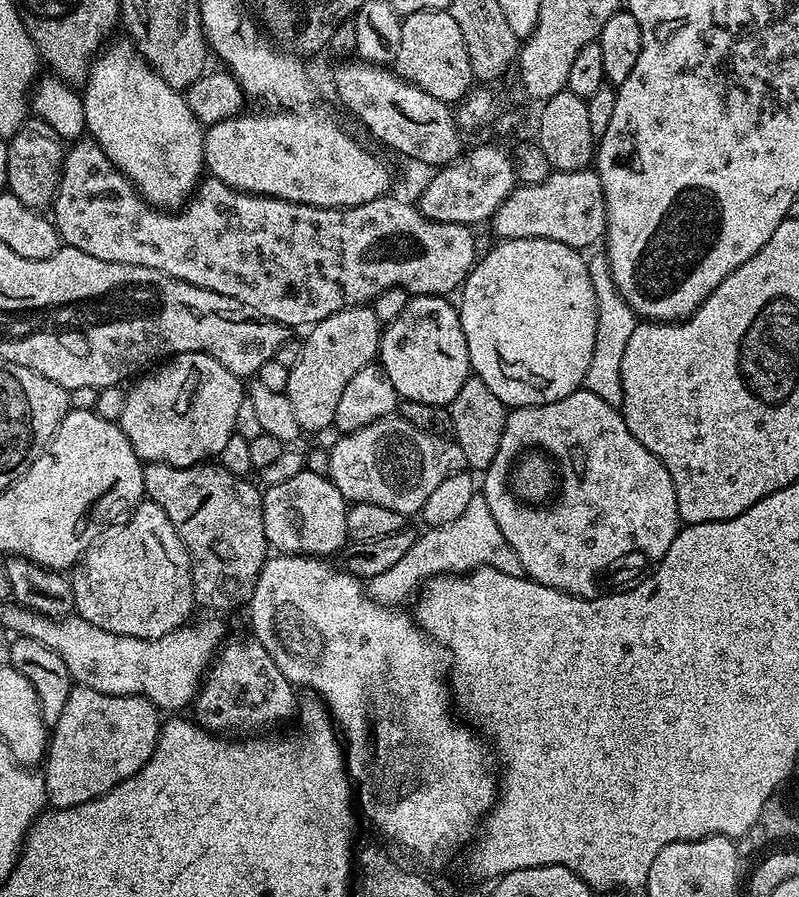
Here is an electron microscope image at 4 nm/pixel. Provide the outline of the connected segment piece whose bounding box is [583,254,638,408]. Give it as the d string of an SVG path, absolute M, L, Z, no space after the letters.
M589 255L587 262L590 283L594 285L598 330L594 334L594 354L590 354L590 366L586 369L583 387L587 391L598 394L598 398L602 398L602 402L619 408L622 402L622 354L626 350L626 342L630 342L630 334L634 334L638 317L616 288L607 255Z

